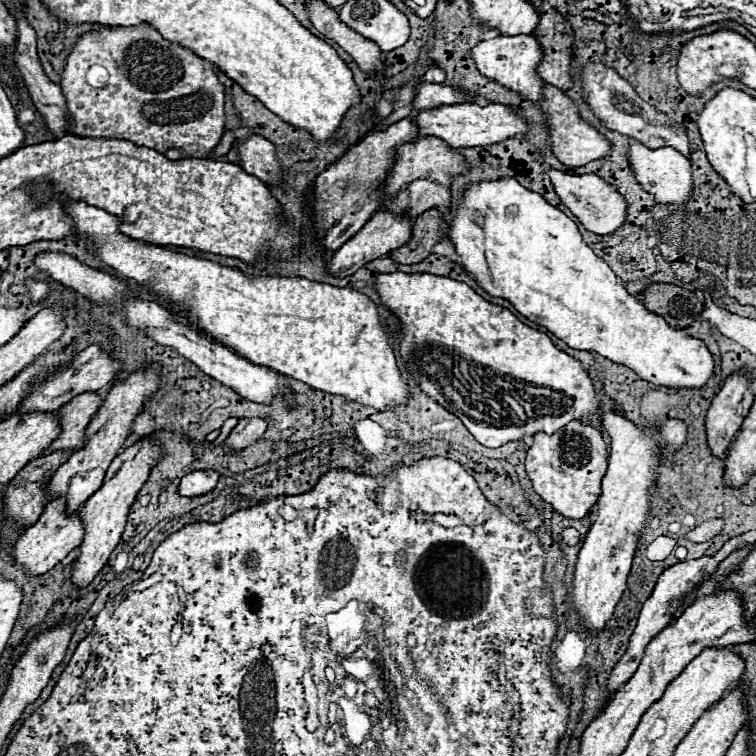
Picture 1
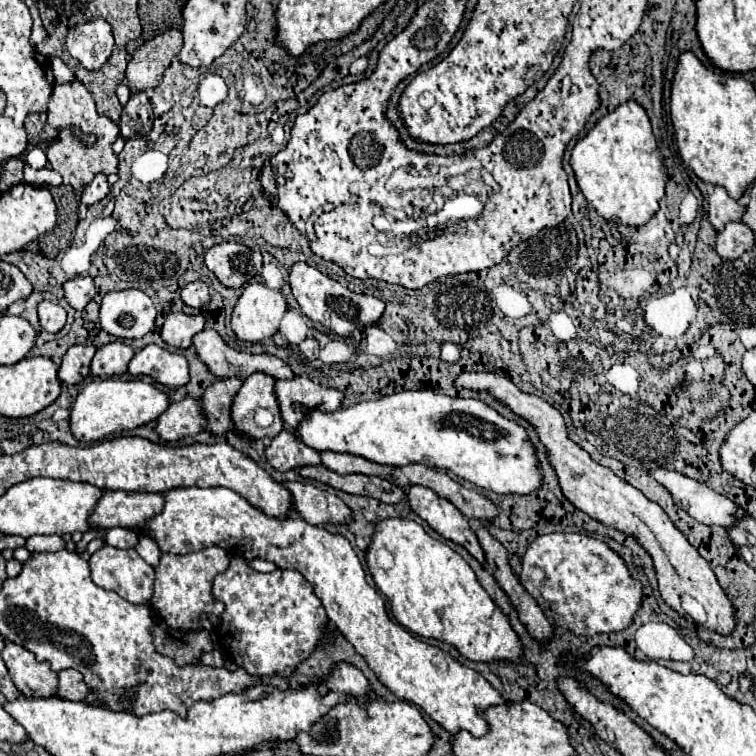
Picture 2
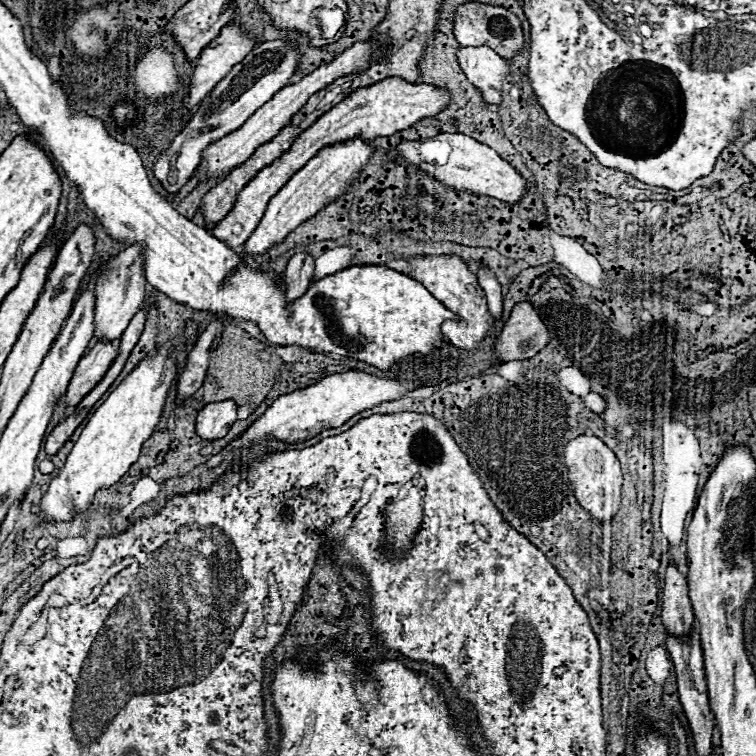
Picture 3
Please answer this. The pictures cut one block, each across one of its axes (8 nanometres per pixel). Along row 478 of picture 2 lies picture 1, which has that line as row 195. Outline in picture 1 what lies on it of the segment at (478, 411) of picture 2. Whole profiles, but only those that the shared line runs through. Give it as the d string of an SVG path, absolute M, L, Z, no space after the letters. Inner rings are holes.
M502 178L502 180L494 180L494 182L480 182L480 184L474 184L466 190L464 198L460 200L460 208L458 208L458 214L456 218L450 222L450 226L446 228L446 236L452 240L454 248L456 248L456 254L460 258L460 266L472 274L476 278L476 282L488 290L492 296L502 296L506 300L510 300L514 304L514 308L524 314L526 318L530 318L532 322L540 324L540 326L546 326L552 334L556 334L560 340L564 340L570 348L576 348L576 350L588 350L588 352L596 352L604 358L608 358L610 362L616 362L616 364L622 364L630 370L634 370L640 378L652 382L652 384L658 384L658 386L668 386L668 388L686 388L686 390L698 390L702 388L712 376L714 376L714 358L708 350L708 346L698 340L698 338L692 338L690 334L686 334L684 330L680 328L672 328L662 316L656 316L654 312L648 312L648 308L642 304L640 298L632 296L624 286L622 286L622 280L616 278L616 274L612 272L612 268L604 262L604 258L596 256L592 252L592 248L586 246L586 242L582 240L582 234L578 232L576 224L564 214L560 212L558 208L550 206L538 192L532 192L532 190L526 190L524 186L520 186L516 180L512 178Z

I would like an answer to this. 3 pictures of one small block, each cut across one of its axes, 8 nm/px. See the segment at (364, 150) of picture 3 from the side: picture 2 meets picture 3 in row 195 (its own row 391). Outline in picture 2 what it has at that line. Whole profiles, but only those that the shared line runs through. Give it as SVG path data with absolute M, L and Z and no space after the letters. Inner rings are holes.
M294 376L292 380L276 380L275 392L284 423L293 429L302 421L306 408L334 412L344 402L344 392L336 388L324 388L306 376ZM292 403L302 404L304 409L294 410Z

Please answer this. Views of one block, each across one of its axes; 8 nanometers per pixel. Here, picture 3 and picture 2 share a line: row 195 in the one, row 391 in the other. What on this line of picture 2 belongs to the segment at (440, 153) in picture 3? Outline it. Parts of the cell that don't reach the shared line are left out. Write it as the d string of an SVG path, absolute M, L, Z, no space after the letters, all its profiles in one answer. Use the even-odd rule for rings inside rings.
M462 372L456 376L454 386L476 390L476 392L488 392L494 400L508 406L516 416L524 418L536 430L536 436L542 442L542 446L546 448L548 460L558 476L562 494L590 518L602 522L604 526L612 526L624 534L630 534L640 542L640 546L654 560L658 590L660 590L662 600L670 608L674 608L676 612L680 612L680 616L684 616L688 620L688 614L680 604L680 596L692 596L706 610L708 620L706 620L704 628L708 628L716 634L722 634L722 636L730 636L736 630L736 626L738 626L736 610L734 610L730 598L726 596L724 588L718 584L708 562L686 540L686 536L670 522L666 512L656 502L650 502L640 490L636 490L628 482L620 480L616 474L612 474L612 470L594 462L586 450L582 450L578 444L574 444L568 438L564 420L554 406L550 406L546 400L542 400L534 394L522 392L508 376L502 376L496 372Z

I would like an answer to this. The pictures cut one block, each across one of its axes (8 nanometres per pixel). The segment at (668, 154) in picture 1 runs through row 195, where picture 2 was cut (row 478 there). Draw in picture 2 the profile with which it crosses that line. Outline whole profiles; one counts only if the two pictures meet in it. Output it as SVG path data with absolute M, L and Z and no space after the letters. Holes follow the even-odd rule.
M654 468L648 470L648 476L662 484L672 494L674 502L702 524L730 528L732 524L736 524L736 516L746 514L744 510L736 508L736 504L726 496L710 490L706 484L696 482L676 470Z

